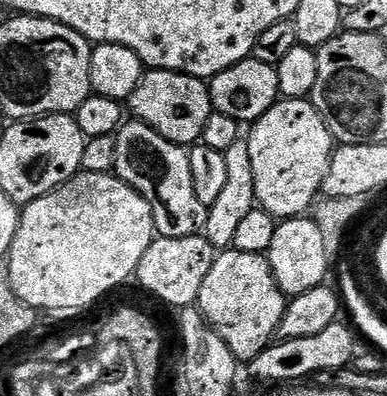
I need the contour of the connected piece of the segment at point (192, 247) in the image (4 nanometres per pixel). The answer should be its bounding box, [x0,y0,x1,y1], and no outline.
[136,233,216,308]

